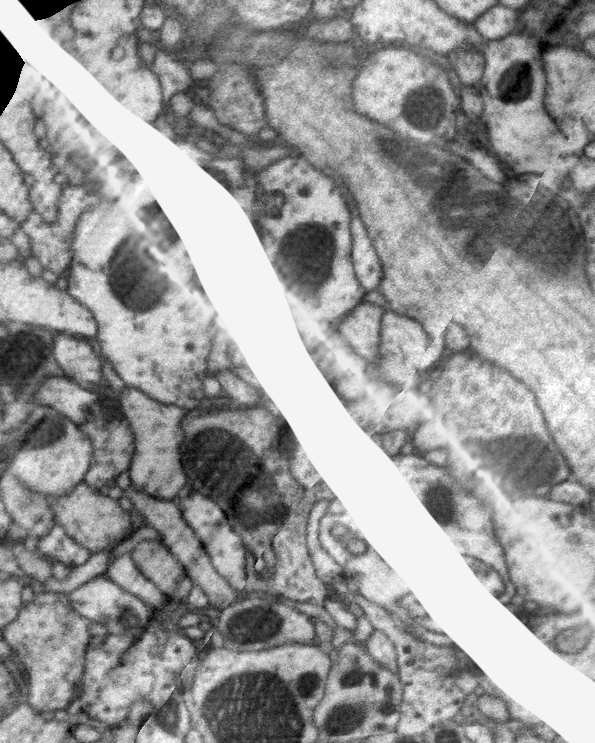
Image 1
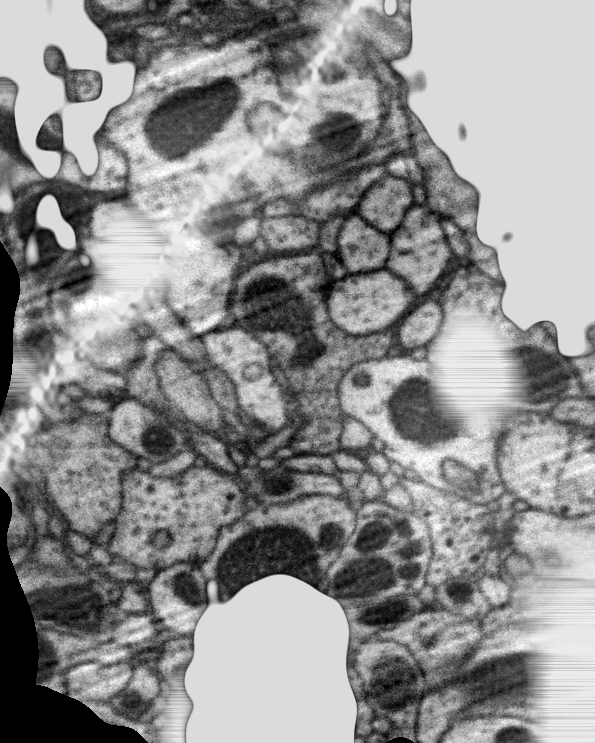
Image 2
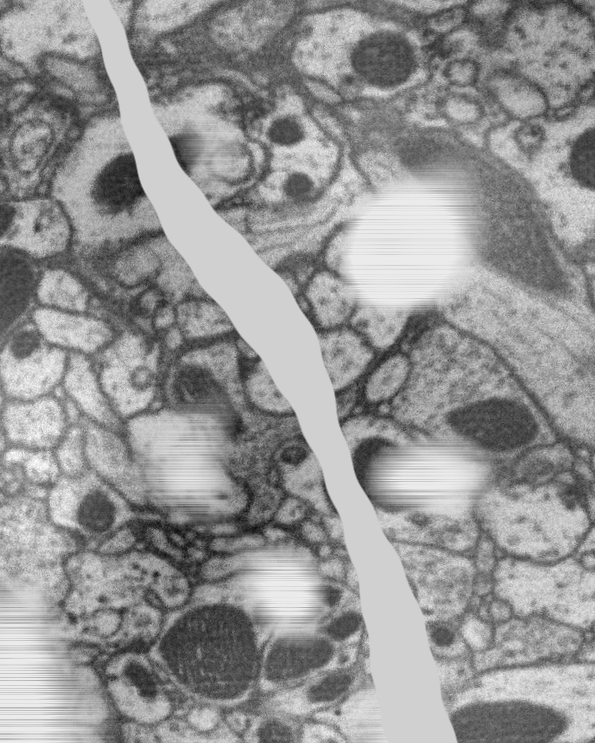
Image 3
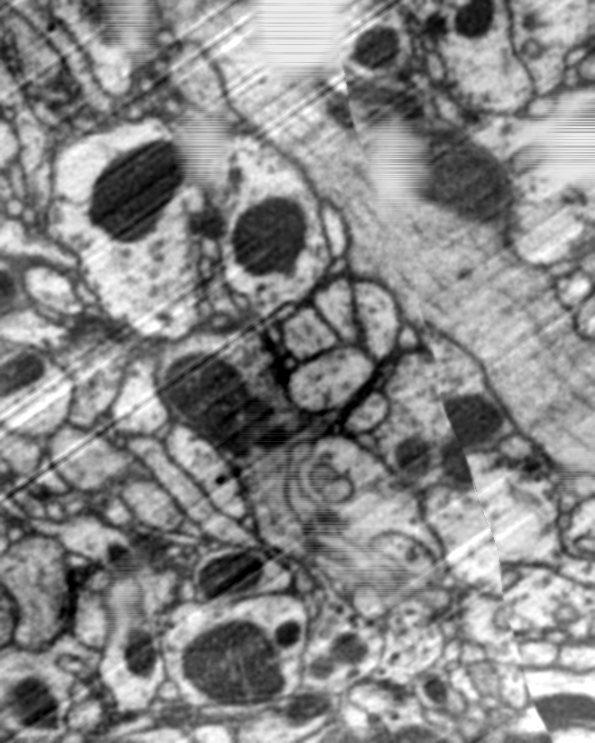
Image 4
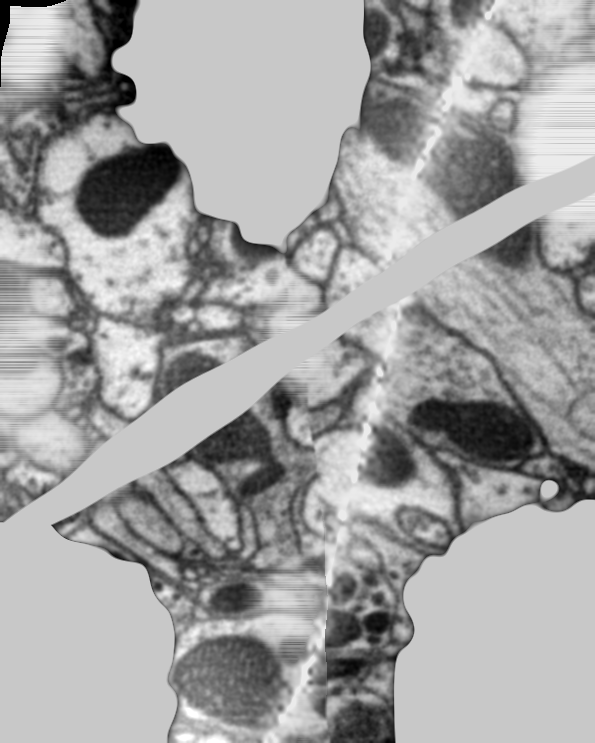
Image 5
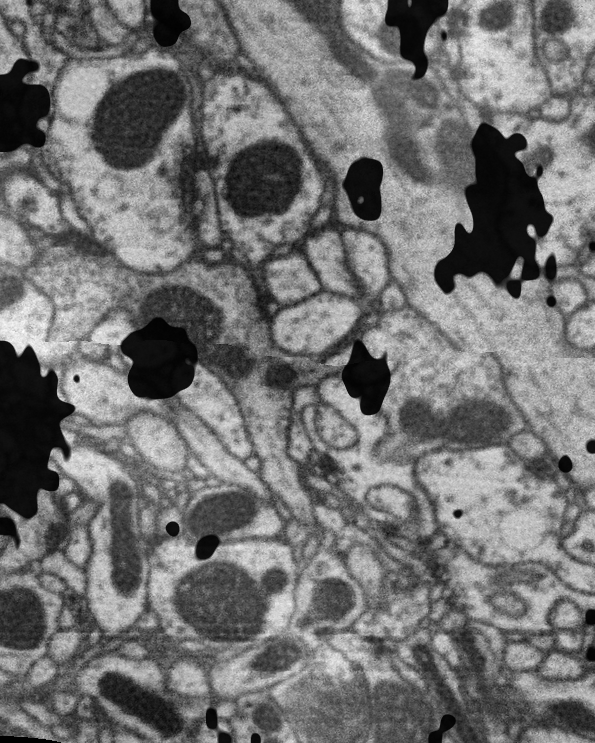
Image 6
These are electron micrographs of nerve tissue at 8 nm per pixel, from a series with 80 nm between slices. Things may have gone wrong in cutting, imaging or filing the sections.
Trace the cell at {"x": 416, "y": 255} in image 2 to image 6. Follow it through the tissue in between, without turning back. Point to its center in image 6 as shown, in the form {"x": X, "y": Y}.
{"x": 366, "y": 257}

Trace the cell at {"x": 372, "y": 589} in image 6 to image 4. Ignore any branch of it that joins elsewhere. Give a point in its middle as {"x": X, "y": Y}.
{"x": 366, "y": 601}

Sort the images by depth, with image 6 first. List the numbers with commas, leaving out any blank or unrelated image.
6, 4, 1, 5, 2, 3

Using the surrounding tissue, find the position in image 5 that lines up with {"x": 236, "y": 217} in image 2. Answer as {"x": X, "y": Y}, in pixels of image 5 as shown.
{"x": 169, "y": 308}

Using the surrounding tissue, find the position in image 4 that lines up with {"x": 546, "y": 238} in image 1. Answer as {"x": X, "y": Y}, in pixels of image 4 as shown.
{"x": 479, "y": 204}

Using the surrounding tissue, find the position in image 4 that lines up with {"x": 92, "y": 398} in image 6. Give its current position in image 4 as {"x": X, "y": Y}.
{"x": 86, "y": 474}

